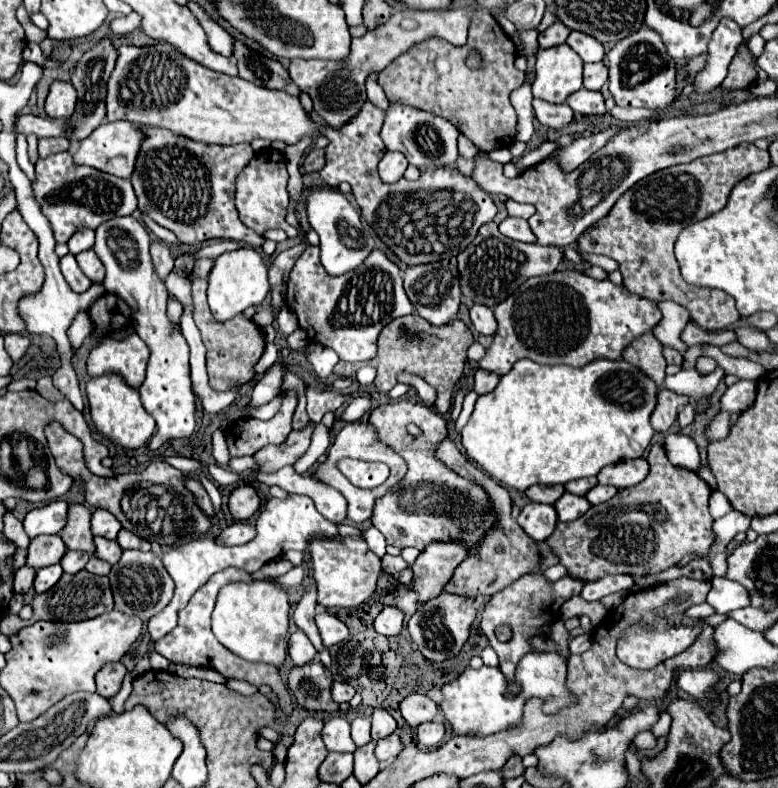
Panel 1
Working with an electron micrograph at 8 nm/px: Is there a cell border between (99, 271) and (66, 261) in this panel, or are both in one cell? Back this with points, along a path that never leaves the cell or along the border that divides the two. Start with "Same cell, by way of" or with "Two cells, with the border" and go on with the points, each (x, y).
Two cells, with the border (75, 255), (79, 268), (81, 268), (83, 274), (85, 274), (85, 276), (87, 276), (87, 278), (89, 278), (89, 280), (91, 280), (92, 283)

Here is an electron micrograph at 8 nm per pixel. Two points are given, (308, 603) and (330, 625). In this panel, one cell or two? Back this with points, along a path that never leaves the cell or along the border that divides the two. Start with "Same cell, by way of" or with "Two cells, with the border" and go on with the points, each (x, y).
Two cells, with the border (320, 609), (318, 611), (318, 614), (314, 617), (314, 619), (319, 634), (321, 635), (323, 644), (325, 645), (325, 648)

